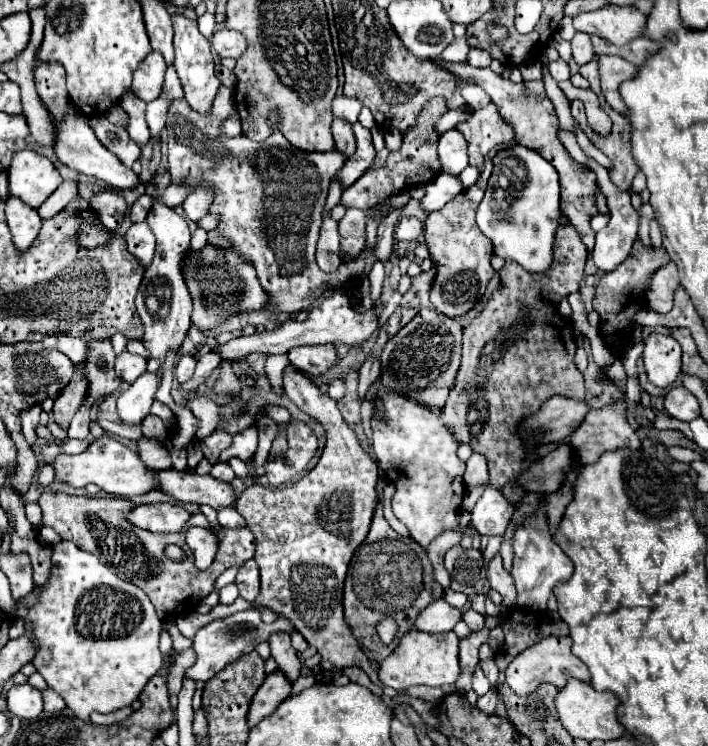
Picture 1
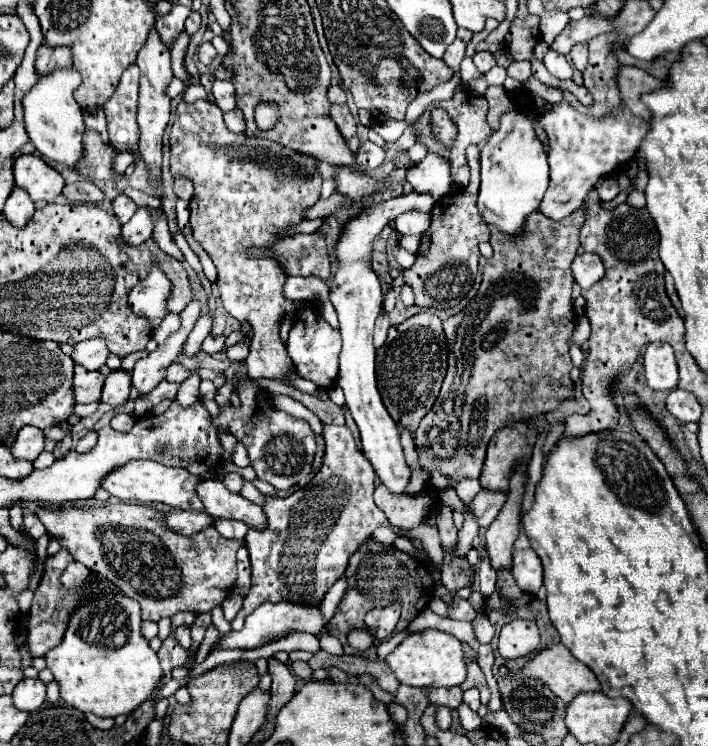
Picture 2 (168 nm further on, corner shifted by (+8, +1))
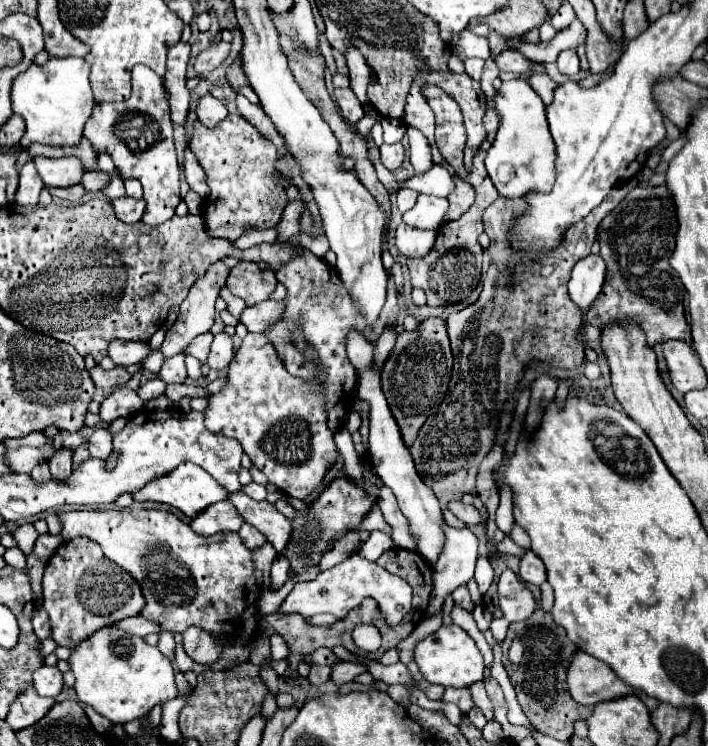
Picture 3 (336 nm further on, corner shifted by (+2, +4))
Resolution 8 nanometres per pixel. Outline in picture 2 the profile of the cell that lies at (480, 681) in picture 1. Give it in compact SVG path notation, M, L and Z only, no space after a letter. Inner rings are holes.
M470 688L470 690L464 692L464 704L466 704L470 710L478 712L478 708L480 708L480 694L478 694L476 688Z

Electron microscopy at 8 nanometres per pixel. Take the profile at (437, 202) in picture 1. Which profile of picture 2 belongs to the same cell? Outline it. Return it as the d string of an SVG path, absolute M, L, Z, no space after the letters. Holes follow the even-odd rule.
M408 194L390 198L384 202L372 202L370 206L362 208L354 218L350 218L342 234L334 246L334 258L336 258L336 272L334 282L330 284L330 302L334 304L340 320L340 334L342 334L342 352L340 352L340 374L338 374L338 386L344 390L346 406L352 412L352 418L360 430L362 438L362 452L370 460L378 480L396 496L408 494L408 482L410 482L410 468L404 460L402 444L400 444L400 432L396 422L386 412L378 386L376 386L376 348L372 342L374 322L382 310L382 284L378 276L372 270L372 244L374 238L382 232L386 224L390 224L398 214L408 212L412 208L420 212L432 210L432 196L428 194Z

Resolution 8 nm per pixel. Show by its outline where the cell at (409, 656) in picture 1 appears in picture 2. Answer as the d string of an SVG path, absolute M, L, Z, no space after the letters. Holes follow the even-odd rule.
M424 630L404 638L392 654L388 654L386 664L396 674L402 684L418 688L440 688L440 686L458 686L466 680L466 660L462 652L462 642L452 634L440 630Z

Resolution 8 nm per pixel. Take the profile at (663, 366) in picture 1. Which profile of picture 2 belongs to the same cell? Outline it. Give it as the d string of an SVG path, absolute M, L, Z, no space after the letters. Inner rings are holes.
M666 342L648 344L644 354L644 370L650 388L654 390L678 388L678 366L670 344Z

